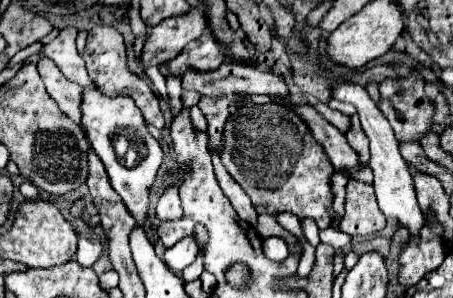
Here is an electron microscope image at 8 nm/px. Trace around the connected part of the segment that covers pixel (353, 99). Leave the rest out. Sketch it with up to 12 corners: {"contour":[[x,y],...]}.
{"contour":[[335,82],[371,142],[381,212],[411,234],[425,224],[391,124],[367,90]]}

